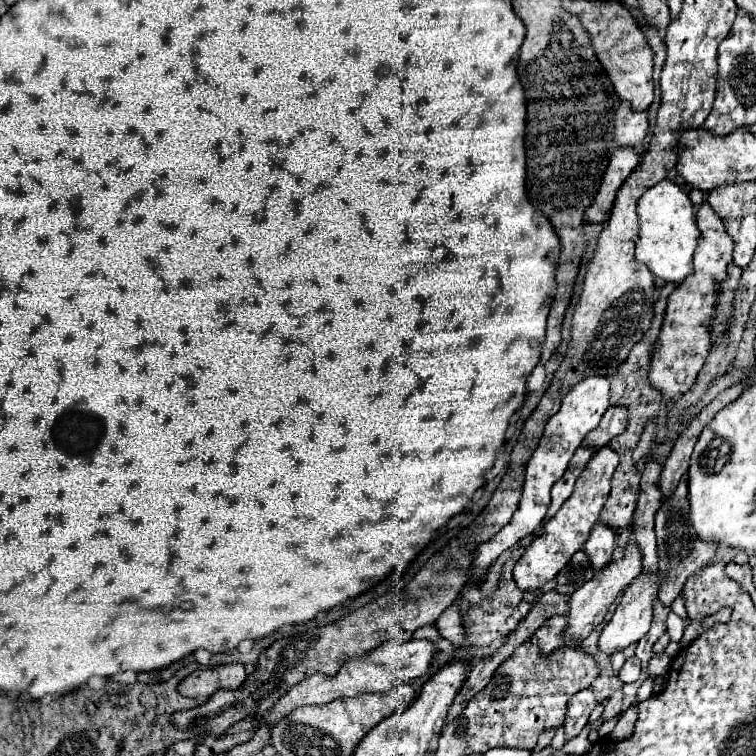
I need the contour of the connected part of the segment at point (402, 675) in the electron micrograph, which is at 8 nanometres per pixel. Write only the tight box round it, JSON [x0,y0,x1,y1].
[267,639,437,725]

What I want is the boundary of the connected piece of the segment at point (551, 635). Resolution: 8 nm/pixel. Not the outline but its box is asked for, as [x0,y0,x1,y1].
[529,615,565,655]

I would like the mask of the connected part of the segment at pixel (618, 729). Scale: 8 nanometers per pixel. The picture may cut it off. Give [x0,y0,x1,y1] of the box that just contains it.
[611,705,637,739]

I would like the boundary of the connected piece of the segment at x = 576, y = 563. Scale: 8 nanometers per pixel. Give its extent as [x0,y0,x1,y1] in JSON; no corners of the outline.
[555,551,595,595]

